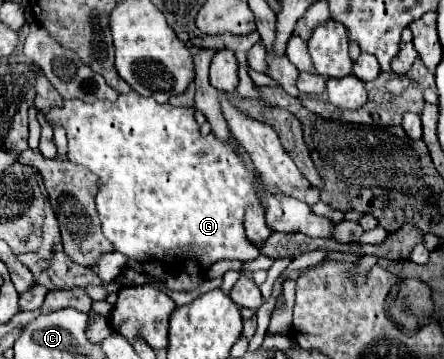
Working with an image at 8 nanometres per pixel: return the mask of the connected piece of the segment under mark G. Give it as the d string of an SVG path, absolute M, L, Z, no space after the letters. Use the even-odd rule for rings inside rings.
M135 90L127 92L127 94L119 94L119 98L115 102L107 102L107 100L99 100L99 102L81 102L81 100L65 100L61 108L51 108L51 112L47 114L47 122L55 128L55 126L63 126L67 130L67 138L69 138L69 160L75 164L81 164L85 168L89 168L91 172L95 172L99 176L99 194L95 198L97 202L97 212L103 224L103 234L111 240L111 244L115 246L117 252L129 256L131 260L137 260L139 256L151 256L151 258L159 258L159 260L167 260L167 262L181 262L185 272L191 276L205 276L205 272L209 270L209 266L217 260L229 258L229 260L255 260L259 256L259 248L253 246L243 232L243 214L247 204L257 202L257 194L255 194L255 182L261 180L249 154L239 146L239 150L235 152L231 146L225 146L223 142L219 142L213 134L209 136L201 136L199 134L199 124L193 118L193 108L175 108L171 104L157 104L151 98L143 98L141 94L137 94Z

